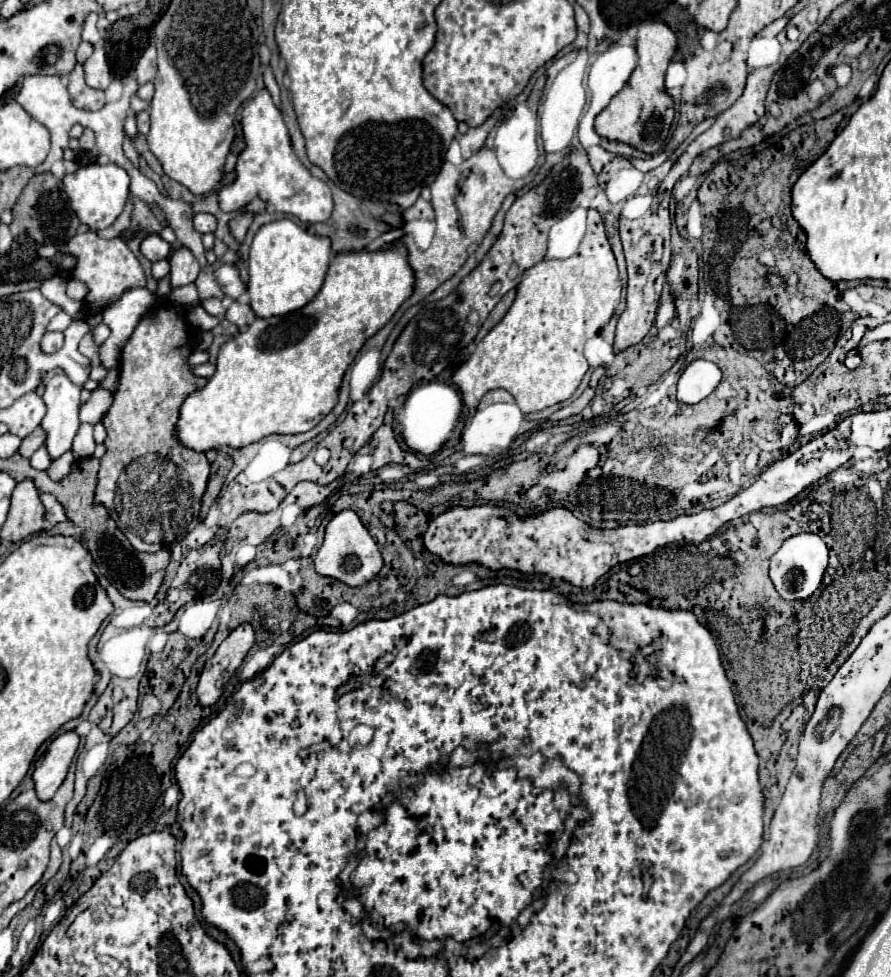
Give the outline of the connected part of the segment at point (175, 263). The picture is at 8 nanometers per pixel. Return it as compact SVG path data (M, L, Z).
M176 243L176 251L170 257L170 265L172 265L172 271L170 271L172 289L194 283L194 279L200 271L200 265L198 265L196 257L192 257L192 251L180 243Z

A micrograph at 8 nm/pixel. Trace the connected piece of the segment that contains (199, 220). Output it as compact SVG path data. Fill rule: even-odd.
M198 213L194 217L194 227L200 231L200 233L208 233L208 231L216 231L218 227L218 221L212 213Z

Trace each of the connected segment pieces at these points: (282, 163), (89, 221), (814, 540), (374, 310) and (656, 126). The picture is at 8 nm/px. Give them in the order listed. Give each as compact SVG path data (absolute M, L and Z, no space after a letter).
M262 89L252 97L242 109L242 129L246 149L238 155L236 181L218 191L218 201L222 211L242 211L254 197L260 197L266 205L274 207L276 213L288 213L298 217L302 223L322 223L330 219L332 213L332 193L330 187L316 179L296 157L292 141L288 137L288 127L280 109L274 105L270 93Z
M110 163L110 165L86 165L80 167L78 171L66 175L62 179L64 189L70 197L70 205L76 211L80 223L88 225L90 229L106 229L108 225L114 223L114 219L122 213L126 201L128 201L128 185L130 185L130 177L124 169L120 169L118 165Z
M800 533L796 537L786 539L782 543L782 547L772 555L772 559L770 559L770 579L776 587L776 591L786 601L808 599L820 587L826 567L828 567L828 547L826 547L826 543L814 533Z
M402 243L388 251L354 251L336 255L320 293L306 307L282 317L256 319L246 331L234 335L220 347L214 375L202 389L190 393L180 407L174 429L180 445L198 453L208 453L222 445L242 449L272 433L294 435L316 427L334 409L346 369L364 343L378 333L412 295L412 283L412 267L406 261Z
M644 21L638 27L636 51L638 67L628 79L628 89L622 89L608 107L598 113L594 127L600 137L626 143L642 153L658 153L666 145L674 119L674 99L666 93L664 75L672 55L676 53L676 35L662 21Z

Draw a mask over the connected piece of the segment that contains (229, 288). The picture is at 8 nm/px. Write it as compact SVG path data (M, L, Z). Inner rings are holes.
M216 265L216 279L224 295L228 295L234 301L246 291L246 285L240 279L240 271L236 265Z

